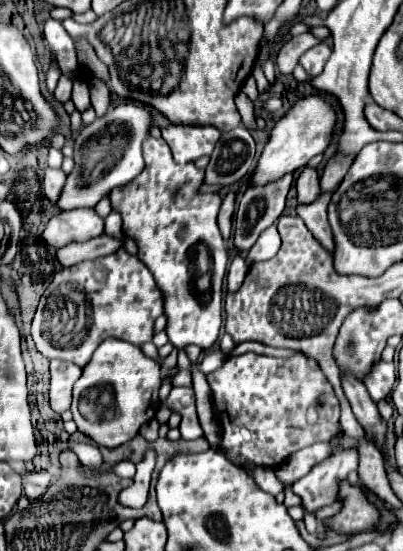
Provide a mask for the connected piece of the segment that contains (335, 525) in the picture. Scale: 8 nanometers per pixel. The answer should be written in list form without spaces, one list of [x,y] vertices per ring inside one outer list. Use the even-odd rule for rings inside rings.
[[[347,479],[339,483],[337,503],[341,503],[341,511],[323,521],[325,529],[337,533],[361,533],[367,531],[367,521],[381,521],[381,513],[369,501],[365,489],[353,487]]]

